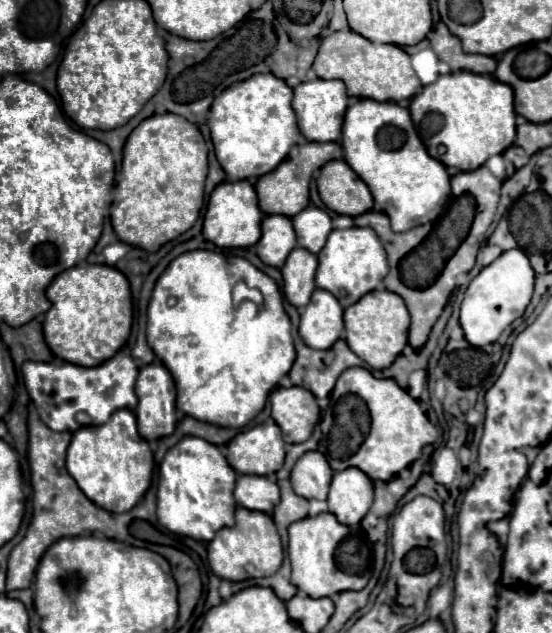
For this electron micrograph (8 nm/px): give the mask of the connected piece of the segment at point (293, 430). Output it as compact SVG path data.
M276 388L270 394L272 418L282 430L284 442L296 444L306 442L314 424L320 418L320 408L316 398L306 388Z

